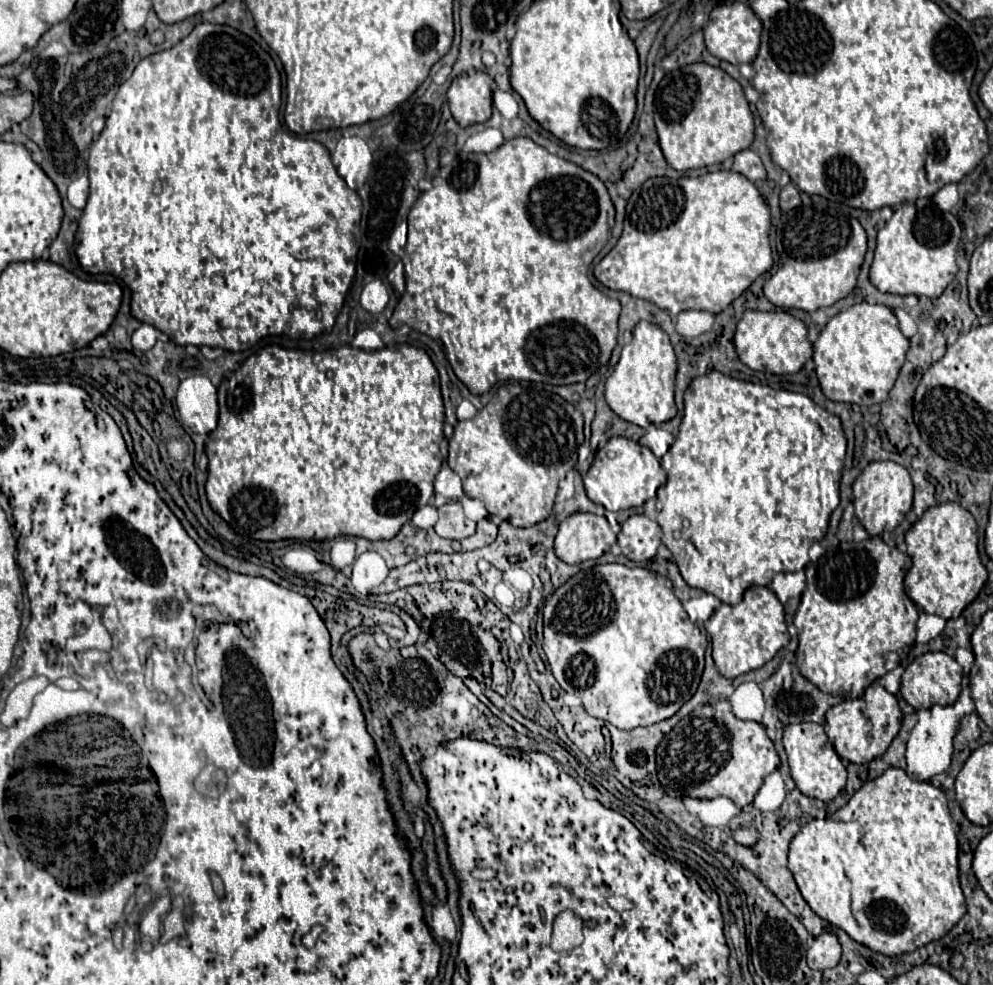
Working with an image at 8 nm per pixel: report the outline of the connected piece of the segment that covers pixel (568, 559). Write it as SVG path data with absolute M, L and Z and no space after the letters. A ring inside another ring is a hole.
M572 513L558 527L554 541L556 555L570 565L578 565L588 559L598 559L610 551L616 541L616 533L610 529L606 517L592 513Z

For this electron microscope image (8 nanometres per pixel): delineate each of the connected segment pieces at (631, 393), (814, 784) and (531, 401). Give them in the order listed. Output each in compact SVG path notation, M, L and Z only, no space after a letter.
M640 321L634 327L632 341L622 349L614 373L606 381L606 403L624 421L630 421L640 427L660 425L676 415L674 377L676 355L668 335L658 325Z
M798 723L798 725L788 725L784 729L782 737L786 755L788 755L788 765L790 765L790 775L796 783L796 787L814 799L820 801L832 801L846 785L846 767L838 753L834 751L834 745L830 743L824 727L820 723Z
M508 383L498 389L490 403L482 407L474 419L462 421L454 427L447 463L460 475L464 493L480 499L490 515L496 515L516 527L532 527L552 513L558 483L578 461L578 437L584 441L582 413L574 405L544 389Z

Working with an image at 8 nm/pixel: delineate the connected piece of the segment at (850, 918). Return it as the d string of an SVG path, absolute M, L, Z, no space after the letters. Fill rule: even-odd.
M888 767L880 777L864 783L852 795L852 799L844 807L840 807L836 813L832 813L830 817L812 819L810 823L806 823L800 829L800 833L790 843L788 869L794 873L794 879L800 887L802 897L806 899L806 903L810 905L810 909L818 917L822 917L822 919L830 921L832 925L844 929L854 941L866 945L868 949L872 949L876 953L882 953L882 955L888 955L888 957L898 957L902 953L914 951L914 949L918 949L918 947L922 947L922 945L926 945L934 939L942 939L956 925L956 921L960 921L960 917L964 917L966 903L964 903L964 895L962 895L962 889L960 889L958 857L957 829L952 817L950 817L950 811L948 811L948 805L946 805L946 795L942 793L942 789L938 789L930 783L924 783L924 781L910 779L904 769Z

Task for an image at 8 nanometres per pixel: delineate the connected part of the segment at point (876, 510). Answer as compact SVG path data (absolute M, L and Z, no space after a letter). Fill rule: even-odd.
M872 461L854 481L854 509L862 527L870 535L882 535L882 531L896 529L906 513L912 509L914 485L910 473L894 461Z

